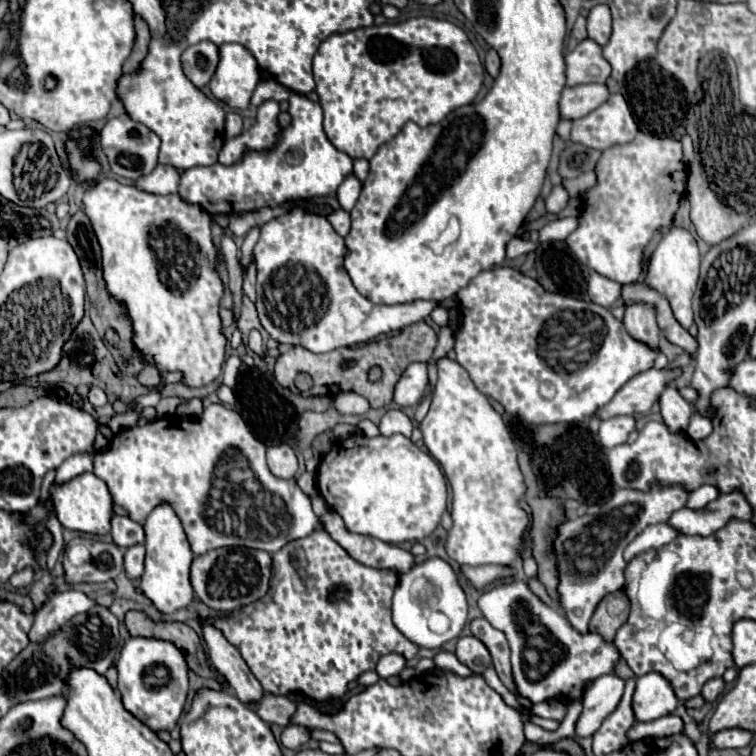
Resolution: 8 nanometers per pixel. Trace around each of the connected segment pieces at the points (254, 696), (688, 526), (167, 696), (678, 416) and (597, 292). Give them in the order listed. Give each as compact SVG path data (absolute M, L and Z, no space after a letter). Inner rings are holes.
M202 626L202 632L214 668L228 680L240 702L244 702L246 706L252 702L260 702L264 690L250 672L250 668L244 664L240 652L236 652L236 648L232 648L232 644L228 644L224 636L216 632L216 628Z
M740 492L718 496L702 510L682 508L680 512L672 514L668 524L678 528L682 534L710 536L724 528L730 520L752 520L752 508L744 496L740 496Z
M130 638L120 652L120 658L116 662L118 668L118 690L122 696L124 708L134 714L140 722L144 722L150 730L172 730L182 714L186 694L188 694L188 666L184 664L184 656L180 656L180 650L174 644L168 644L164 640L150 640L150 638Z
M666 386L658 402L666 426L672 432L684 432L688 426L688 416L692 414L692 404L686 402L674 386Z
M598 272L590 274L590 282L588 282L588 296L592 302L610 308L618 298L620 298L620 290L622 286L606 276L600 276Z

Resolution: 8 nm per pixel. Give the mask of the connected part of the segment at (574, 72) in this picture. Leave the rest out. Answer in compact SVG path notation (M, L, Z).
M586 38L572 52L566 54L566 86L578 84L604 84L610 76L610 64L602 56L600 46Z

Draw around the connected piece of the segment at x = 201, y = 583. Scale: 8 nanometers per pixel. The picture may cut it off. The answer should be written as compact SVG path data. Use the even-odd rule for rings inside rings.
M218 548L202 556L194 556L190 582L196 596L218 612L232 612L260 600L268 592L272 558L264 550L252 548Z

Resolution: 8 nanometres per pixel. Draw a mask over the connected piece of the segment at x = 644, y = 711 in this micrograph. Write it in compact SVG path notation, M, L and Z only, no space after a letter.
M656 672L640 676L632 698L634 716L638 722L652 722L676 710L678 698L674 696L668 680Z

